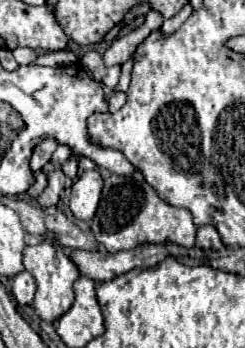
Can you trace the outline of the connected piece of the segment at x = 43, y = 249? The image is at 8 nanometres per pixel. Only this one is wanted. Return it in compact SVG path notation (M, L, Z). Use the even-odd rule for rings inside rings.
M43 235L41 243L35 247L25 247L23 251L23 265L25 269L33 275L35 283L37 283L37 291L35 291L35 299L31 303L35 315L47 323L55 323L65 311L71 309L75 295L73 295L73 283L79 277L79 271L75 267L75 263L69 259L67 249L61 249L59 245L53 245L53 237Z

